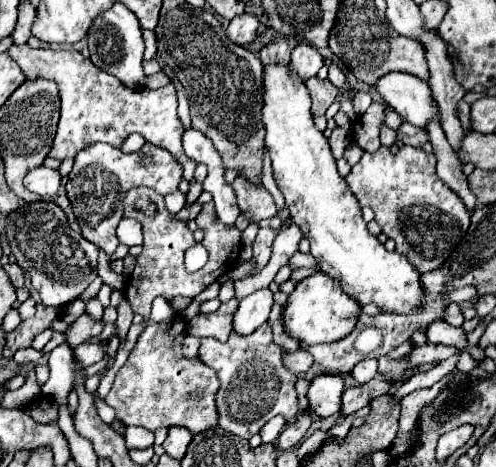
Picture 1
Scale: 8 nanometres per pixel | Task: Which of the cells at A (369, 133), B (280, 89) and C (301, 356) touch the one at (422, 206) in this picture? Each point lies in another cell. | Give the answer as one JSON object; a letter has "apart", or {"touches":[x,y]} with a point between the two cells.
{"A":{"touches":[374,151]},"B":{"touches":[409,261]},"C":"apart"}

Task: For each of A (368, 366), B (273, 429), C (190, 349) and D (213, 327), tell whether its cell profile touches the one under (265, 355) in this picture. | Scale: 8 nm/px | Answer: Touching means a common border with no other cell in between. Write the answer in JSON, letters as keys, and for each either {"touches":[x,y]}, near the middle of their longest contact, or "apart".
{"A":"apart","B":{"touches":[271,418]},"C":{"touches":[199,347]},"D":{"touches":[217,339]}}

